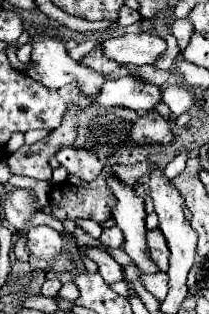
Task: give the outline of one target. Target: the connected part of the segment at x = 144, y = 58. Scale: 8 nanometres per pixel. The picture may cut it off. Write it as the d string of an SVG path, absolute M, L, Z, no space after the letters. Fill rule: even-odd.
M125 33L103 43L105 57L119 65L151 65L165 51L165 39L147 33Z

